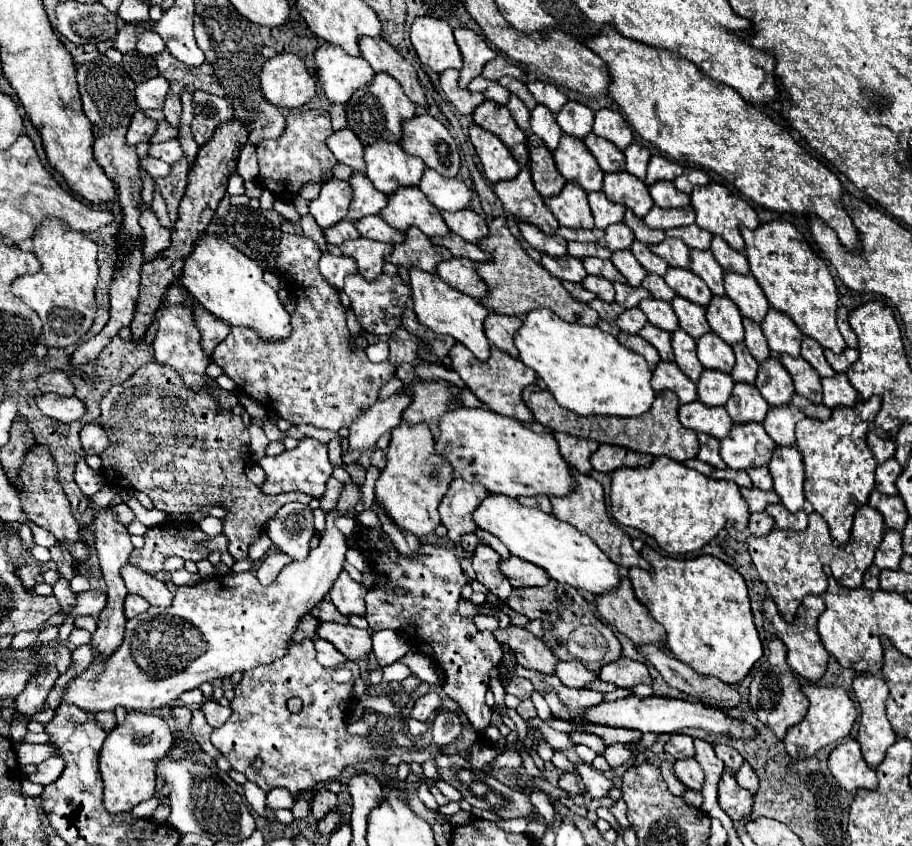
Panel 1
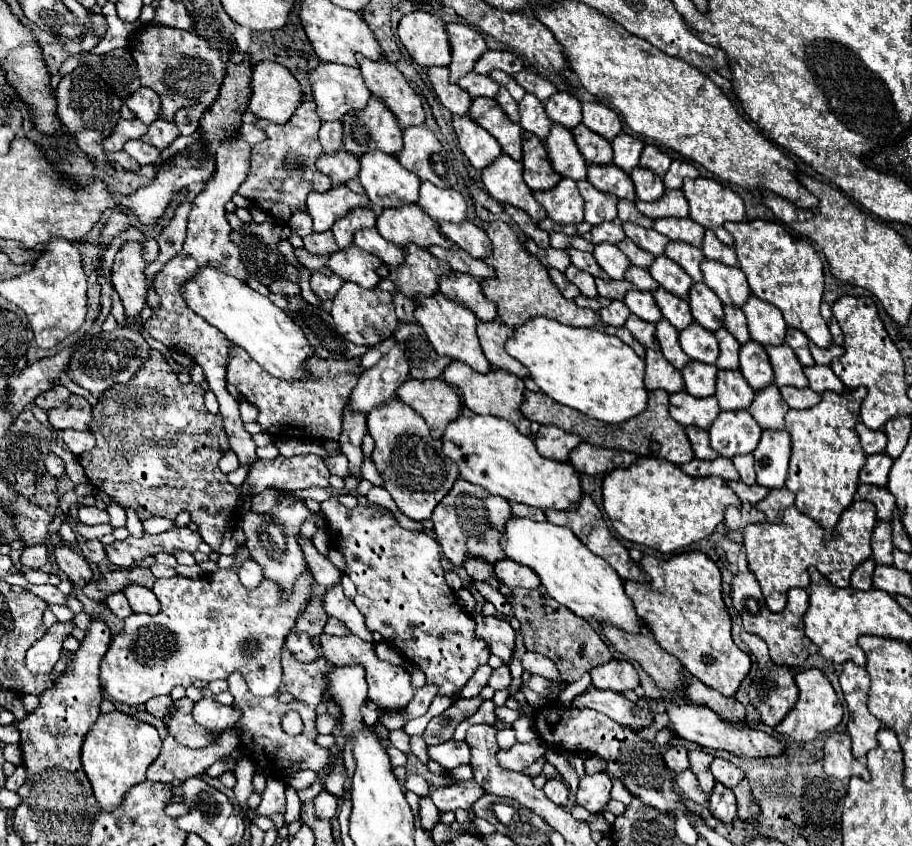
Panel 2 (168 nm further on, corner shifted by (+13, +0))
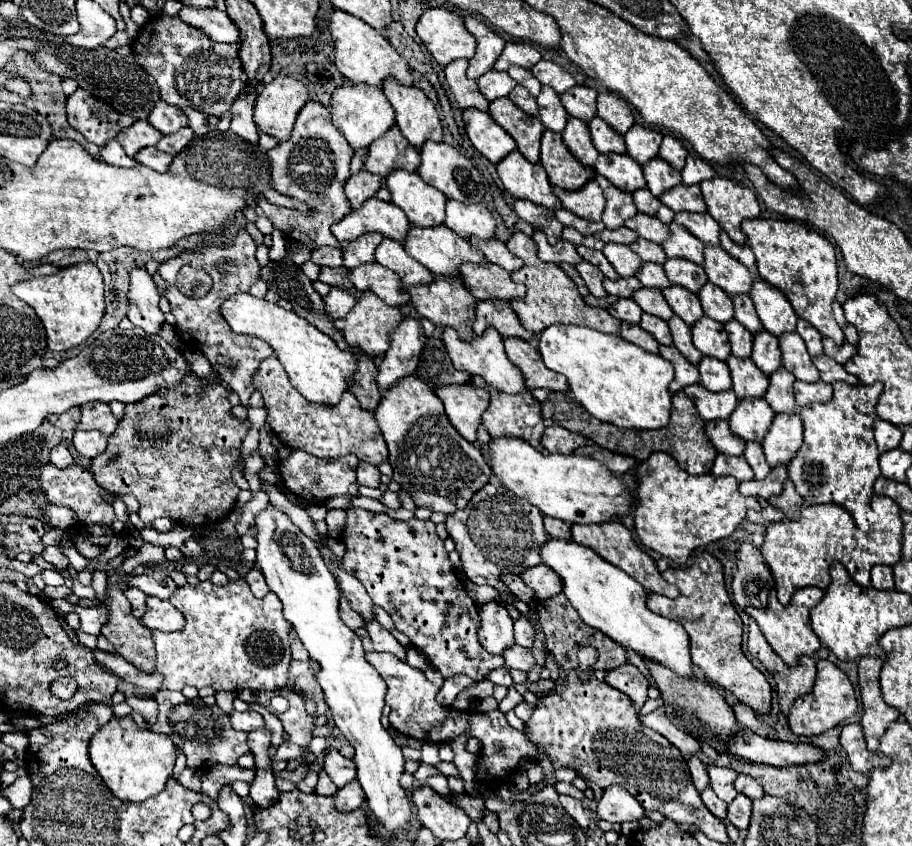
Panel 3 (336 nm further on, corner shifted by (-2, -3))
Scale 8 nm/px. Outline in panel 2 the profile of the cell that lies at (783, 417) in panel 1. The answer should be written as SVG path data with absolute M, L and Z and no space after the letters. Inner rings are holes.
M777 385L765 387L759 393L755 393L755 399L749 407L749 413L759 423L759 427L771 429L771 431L783 429L783 417L787 411L789 411L789 407L785 405Z

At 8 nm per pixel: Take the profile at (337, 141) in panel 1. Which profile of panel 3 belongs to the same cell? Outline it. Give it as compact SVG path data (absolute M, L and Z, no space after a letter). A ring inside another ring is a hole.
M366 170L350 176L344 190L346 190L346 196L352 204L352 210L360 208L364 204L364 200L374 198L376 192L380 190L380 186L382 186L382 178L374 176L374 174L368 174Z

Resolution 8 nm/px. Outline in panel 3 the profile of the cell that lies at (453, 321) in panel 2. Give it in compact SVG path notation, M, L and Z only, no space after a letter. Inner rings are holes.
M444 328L444 338L442 340L446 344L448 356L450 356L456 370L464 370L472 376L482 376L492 388L508 392L508 394L518 394L518 392L526 390L524 376L520 376L520 370L510 364L508 356L504 356L502 336L494 328L488 328L482 338L478 338L478 336L472 338L472 342L462 342L452 328Z

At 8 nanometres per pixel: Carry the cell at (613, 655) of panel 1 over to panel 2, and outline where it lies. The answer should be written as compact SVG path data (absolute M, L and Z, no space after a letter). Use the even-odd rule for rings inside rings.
M543 585L529 591L513 589L507 601L513 605L515 619L521 623L521 629L525 633L527 651L545 655L551 661L555 661L565 683L577 681L583 673L591 671L597 665L607 663L613 657L605 641L601 639L601 635L585 619L577 617L575 613L569 613L569 609L553 601L553 597L545 593ZM579 649L581 649L581 655L577 655Z

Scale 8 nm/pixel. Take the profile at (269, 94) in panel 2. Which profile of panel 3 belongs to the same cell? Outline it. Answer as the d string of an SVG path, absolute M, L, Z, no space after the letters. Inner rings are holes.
M276 76L256 98L254 122L258 130L278 140L288 140L308 96L308 88L302 82L290 76Z

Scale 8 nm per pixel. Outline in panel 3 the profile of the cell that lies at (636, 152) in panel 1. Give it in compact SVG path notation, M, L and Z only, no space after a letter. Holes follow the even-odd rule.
M634 124L624 134L624 140L626 140L628 154L638 164L646 164L648 160L652 160L658 154L658 146L662 142L662 134L660 134L660 130L654 130L650 126L638 126L638 124Z

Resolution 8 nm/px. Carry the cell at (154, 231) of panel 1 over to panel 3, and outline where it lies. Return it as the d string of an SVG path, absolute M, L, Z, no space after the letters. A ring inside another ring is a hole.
M134 268L130 272L128 300L128 320L148 334L158 334L164 324L164 314L158 308L160 296L156 284L144 268Z

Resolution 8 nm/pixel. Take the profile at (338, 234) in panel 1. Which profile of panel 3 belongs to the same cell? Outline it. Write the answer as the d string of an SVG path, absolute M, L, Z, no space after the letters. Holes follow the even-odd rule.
M320 246L316 250L312 250L310 260L318 266L342 266L342 248L332 248L332 246Z

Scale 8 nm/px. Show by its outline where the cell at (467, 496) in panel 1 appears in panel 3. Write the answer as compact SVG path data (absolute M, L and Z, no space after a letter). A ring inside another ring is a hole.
M492 482L486 484L476 496L468 502L466 508L456 510L454 514L446 516L446 528L450 538L456 544L456 552L462 560L464 574L478 586L486 584L498 590L504 604L512 604L516 598L500 580L502 574L522 574L524 570L542 564L540 548L548 542L548 534L542 524L542 512L520 500L514 492L506 488L494 486Z

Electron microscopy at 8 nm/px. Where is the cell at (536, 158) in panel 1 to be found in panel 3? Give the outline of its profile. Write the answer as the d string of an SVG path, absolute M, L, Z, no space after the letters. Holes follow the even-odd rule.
M546 130L542 136L542 166L548 172L550 184L564 190L578 190L582 184L594 178L594 168L580 164L562 142L562 136Z

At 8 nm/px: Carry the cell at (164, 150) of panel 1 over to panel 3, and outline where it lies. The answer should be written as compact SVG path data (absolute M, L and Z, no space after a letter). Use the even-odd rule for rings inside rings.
M148 146L148 148L144 148L144 150L140 150L136 154L136 162L144 164L144 166L156 170L156 172L166 172L170 162L172 162L172 156L166 154L166 152L160 152L154 146Z

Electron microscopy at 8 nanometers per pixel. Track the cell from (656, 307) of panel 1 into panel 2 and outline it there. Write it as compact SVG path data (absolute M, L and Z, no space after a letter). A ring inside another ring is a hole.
M629 291L625 295L625 305L631 309L631 313L635 313L643 321L657 323L661 319L661 311L659 311L659 307L657 307L657 303L655 303L651 293Z

